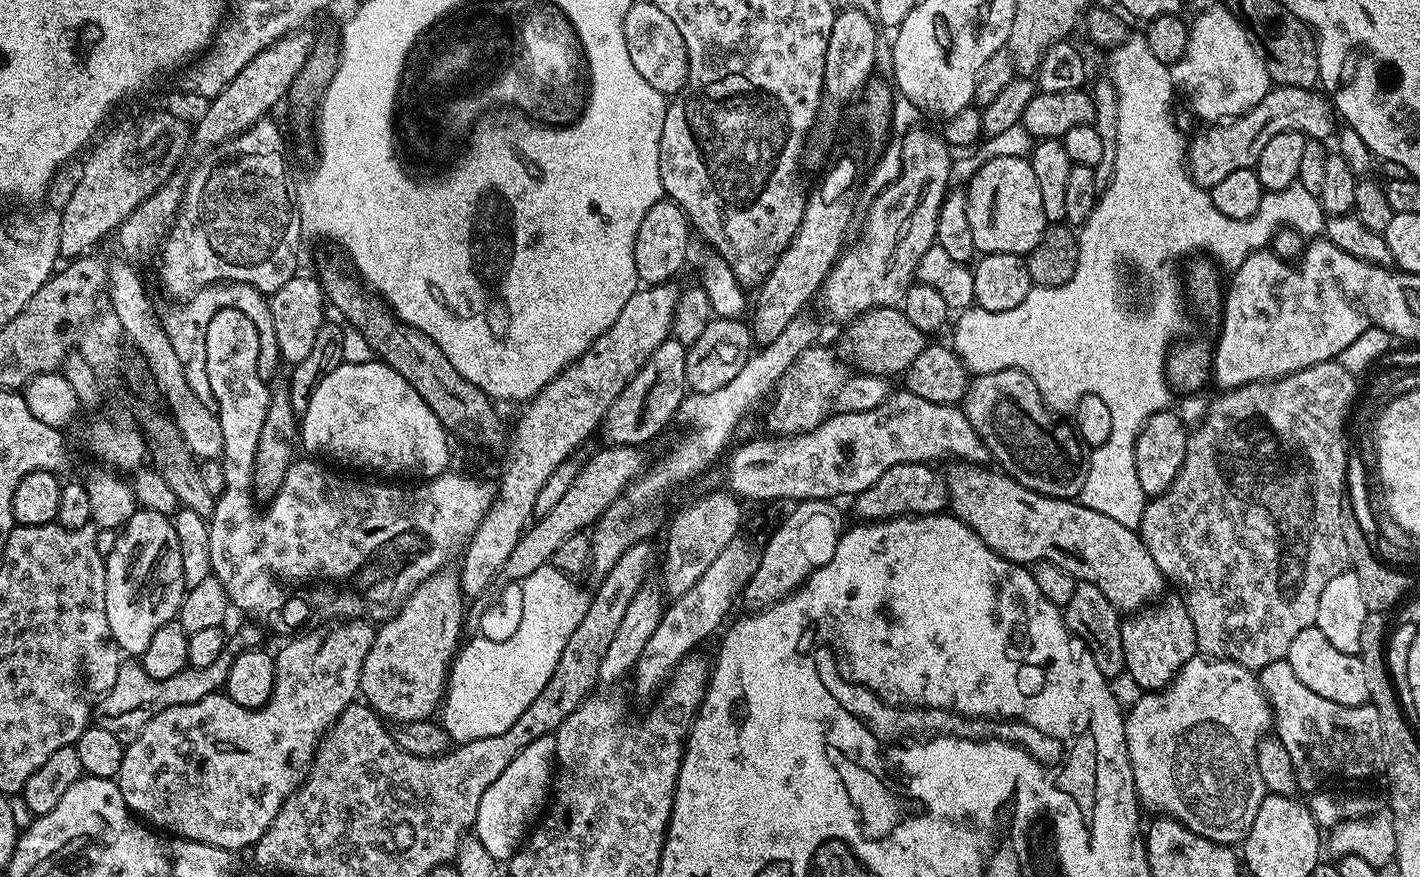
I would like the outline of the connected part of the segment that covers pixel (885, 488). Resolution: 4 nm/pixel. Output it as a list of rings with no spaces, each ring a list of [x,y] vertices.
[[[931,463],[890,466],[874,486],[862,490],[851,501],[852,508],[864,522],[890,520],[894,516],[935,516],[949,507],[948,481],[935,472]]]

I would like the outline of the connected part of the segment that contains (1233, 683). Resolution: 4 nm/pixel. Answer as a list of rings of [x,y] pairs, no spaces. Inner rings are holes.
[[[1192,656],[1165,688],[1140,694],[1124,717],[1126,746],[1141,805],[1152,814],[1171,816],[1202,838],[1229,846],[1239,845],[1266,795],[1262,774],[1258,774],[1256,747],[1273,728],[1272,706],[1267,694],[1260,689],[1253,669],[1213,656]]]

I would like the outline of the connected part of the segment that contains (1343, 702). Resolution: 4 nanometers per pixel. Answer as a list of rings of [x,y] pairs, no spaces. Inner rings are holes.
[[[1315,626],[1302,630],[1302,634],[1294,637],[1286,658],[1290,662],[1290,670],[1294,670],[1297,678],[1321,698],[1338,702],[1338,706],[1362,706],[1369,703],[1370,686],[1366,686],[1366,670],[1360,657],[1342,654],[1342,650],[1335,648],[1326,639],[1326,634],[1322,634],[1322,630]]]

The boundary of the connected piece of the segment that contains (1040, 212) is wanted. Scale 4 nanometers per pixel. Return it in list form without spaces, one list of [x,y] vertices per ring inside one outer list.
[[[1004,154],[985,159],[969,180],[965,196],[966,216],[977,253],[1014,253],[1028,255],[1041,241],[1048,227],[1039,193],[1038,178],[1029,159]]]

